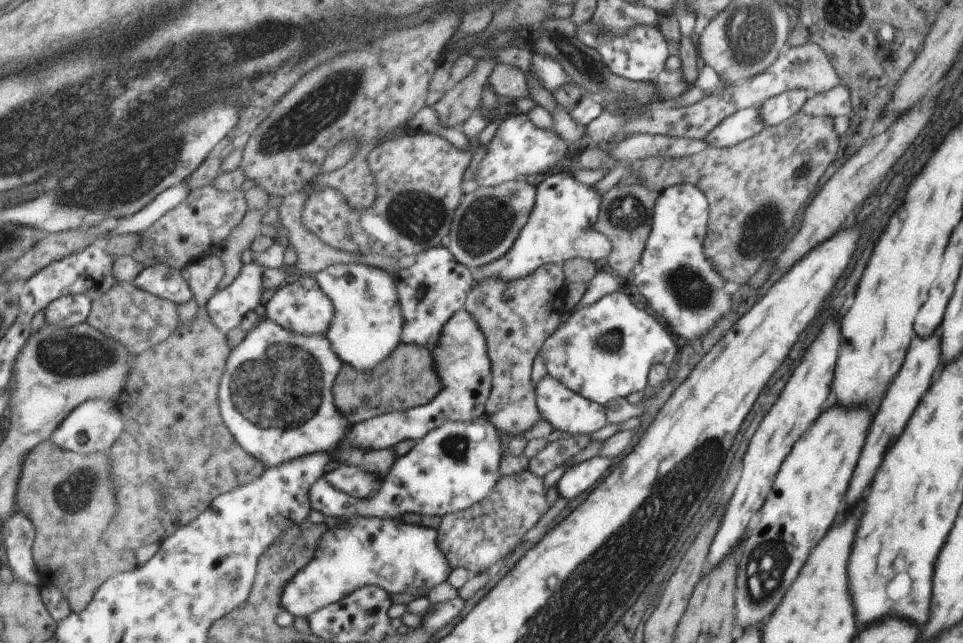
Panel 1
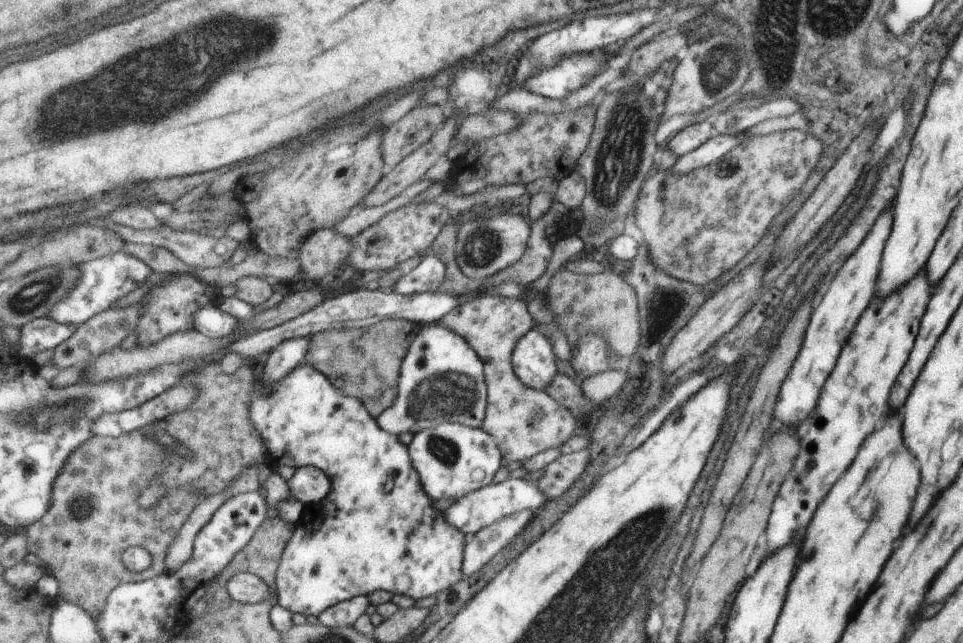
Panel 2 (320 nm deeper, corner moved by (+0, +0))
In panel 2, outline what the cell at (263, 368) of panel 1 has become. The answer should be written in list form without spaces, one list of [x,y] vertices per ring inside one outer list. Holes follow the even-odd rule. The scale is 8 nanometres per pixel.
[[[306,362],[298,366],[289,376],[286,376],[275,387],[265,387],[262,380],[257,380],[254,385],[254,394],[252,395],[252,408],[250,415],[254,425],[258,428],[260,435],[264,440],[265,446],[268,448],[273,460],[279,465],[293,466],[295,469],[299,467],[314,466],[326,472],[332,480],[332,492],[328,494],[328,498],[323,499],[319,503],[311,503],[306,505],[303,511],[302,520],[296,525],[294,534],[285,547],[284,554],[280,560],[280,568],[276,574],[276,584],[278,586],[278,603],[287,608],[292,613],[299,612],[305,616],[312,614],[319,618],[322,612],[328,610],[336,604],[350,601],[355,597],[369,596],[372,592],[387,591],[393,594],[403,594],[419,600],[425,596],[433,596],[438,592],[453,586],[458,580],[462,579],[461,574],[461,558],[464,543],[467,542],[466,536],[449,524],[444,519],[444,513],[436,510],[431,506],[432,497],[425,492],[424,484],[421,482],[418,470],[413,466],[412,456],[409,447],[401,443],[397,435],[387,432],[380,427],[377,418],[373,418],[367,408],[358,397],[349,397],[346,393],[342,393],[325,376],[319,372],[313,365],[307,365]]]

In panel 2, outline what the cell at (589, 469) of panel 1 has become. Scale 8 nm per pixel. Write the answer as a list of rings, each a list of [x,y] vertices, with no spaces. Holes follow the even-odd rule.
[[[507,478],[502,483],[488,484],[483,488],[470,492],[461,500],[456,500],[444,510],[444,519],[460,529],[465,536],[475,534],[480,528],[489,526],[503,517],[511,516],[516,512],[528,510],[536,512],[547,504],[546,497],[536,487],[535,482],[526,482],[524,479]]]

